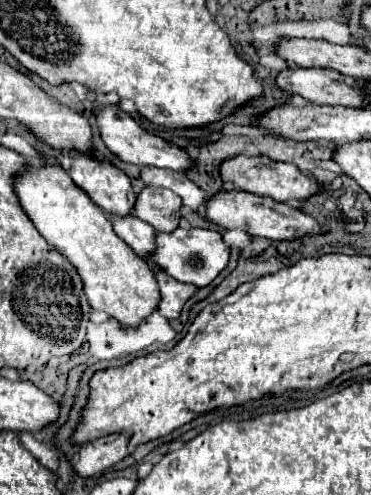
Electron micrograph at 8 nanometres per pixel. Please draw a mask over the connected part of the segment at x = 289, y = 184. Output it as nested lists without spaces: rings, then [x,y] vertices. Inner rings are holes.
[[[237,155],[229,161],[225,161],[225,165],[221,165],[221,177],[223,177],[223,181],[235,183],[243,191],[249,191],[249,193],[255,193],[261,197],[271,197],[271,199],[283,201],[283,203],[293,201],[293,199],[305,201],[311,195],[321,191],[321,185],[313,177],[301,173],[295,165],[279,163],[265,155]]]

